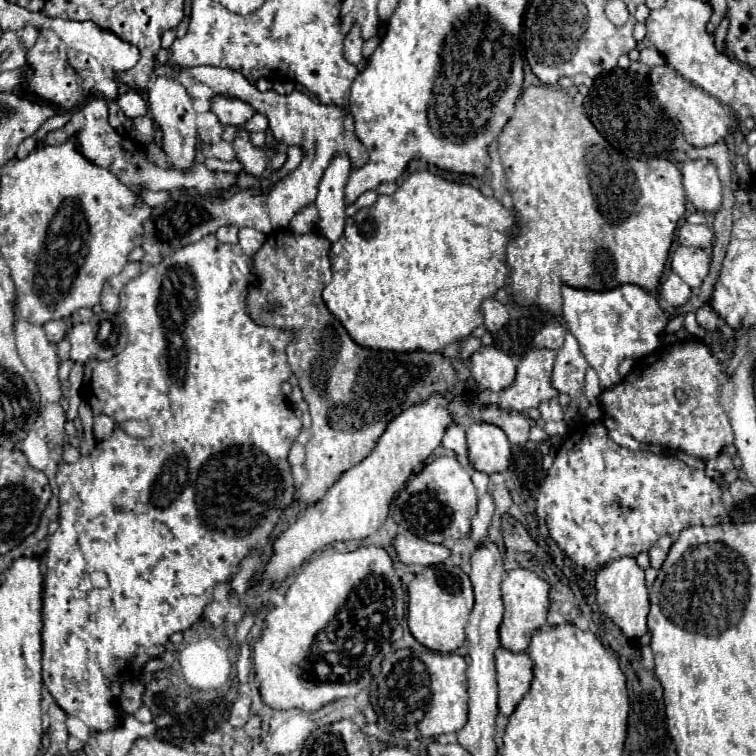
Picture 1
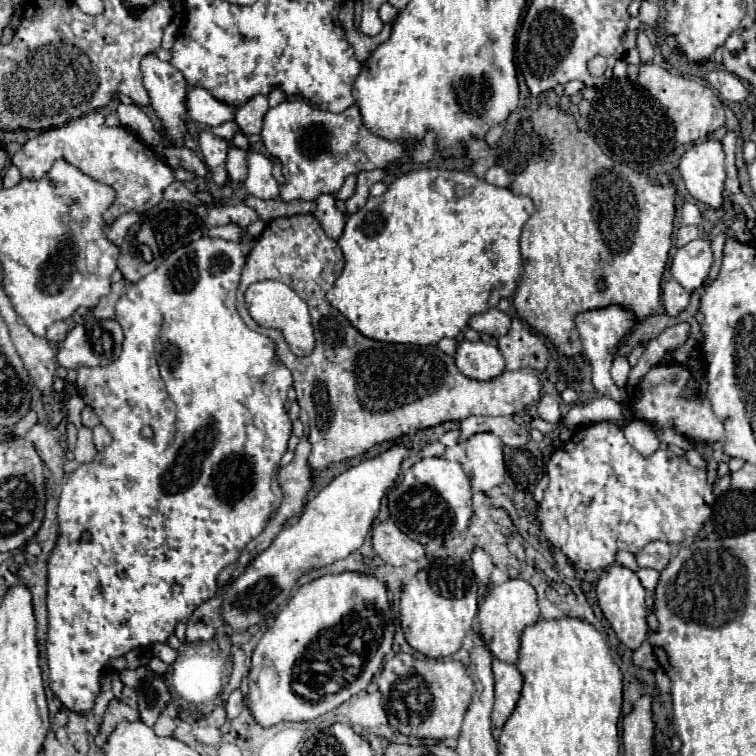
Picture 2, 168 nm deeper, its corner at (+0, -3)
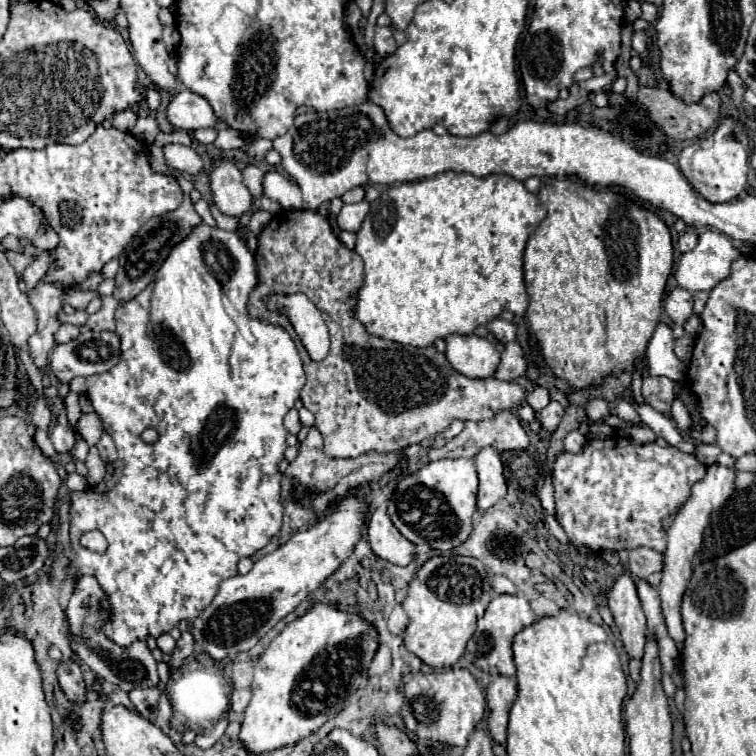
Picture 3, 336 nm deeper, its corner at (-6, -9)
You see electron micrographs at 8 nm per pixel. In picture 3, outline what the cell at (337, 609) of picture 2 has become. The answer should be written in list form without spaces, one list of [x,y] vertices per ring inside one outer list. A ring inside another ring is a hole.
[[[314,603],[302,617],[294,619],[292,623],[288,623],[282,633],[264,649],[264,653],[260,655],[256,667],[254,667],[254,681],[252,681],[252,699],[246,707],[246,713],[244,713],[244,721],[242,721],[242,731],[240,731],[240,741],[244,743],[244,747],[252,753],[266,753],[266,751],[274,751],[274,749],[280,749],[282,745],[292,745],[308,735],[312,735],[316,729],[320,729],[332,715],[340,713],[344,709],[344,703],[346,699],[358,691],[360,685],[366,683],[368,679],[368,667],[370,667],[370,661],[374,657],[374,653],[378,651],[378,629],[368,621],[364,619],[362,615],[356,615],[356,613],[348,613],[348,611],[340,611],[340,609],[334,609],[326,603]]]

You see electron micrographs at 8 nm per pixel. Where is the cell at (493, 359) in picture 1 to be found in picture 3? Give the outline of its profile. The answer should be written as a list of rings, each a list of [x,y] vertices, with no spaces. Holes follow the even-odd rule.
[[[476,335],[446,337],[446,357],[458,373],[472,379],[488,379],[500,365],[498,349],[488,339]]]

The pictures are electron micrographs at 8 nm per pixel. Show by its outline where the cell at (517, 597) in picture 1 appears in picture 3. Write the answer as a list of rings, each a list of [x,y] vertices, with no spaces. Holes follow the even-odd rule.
[[[520,593],[518,595],[496,595],[490,601],[486,613],[478,619],[478,627],[476,627],[472,639],[468,641],[468,647],[466,647],[474,655],[474,665],[480,667],[482,671],[488,671],[494,675],[512,677],[516,673],[514,653],[512,653],[514,635],[536,621],[538,621],[538,617],[530,609],[530,603],[524,595],[520,595]]]

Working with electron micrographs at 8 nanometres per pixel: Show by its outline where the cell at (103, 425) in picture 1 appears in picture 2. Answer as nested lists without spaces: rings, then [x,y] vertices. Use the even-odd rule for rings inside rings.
[[[98,425],[98,427],[94,427],[92,431],[94,431],[94,445],[96,445],[96,449],[102,451],[104,447],[108,447],[108,443],[112,441],[112,437],[110,437],[110,433],[106,431],[106,427],[104,427],[104,425]]]

